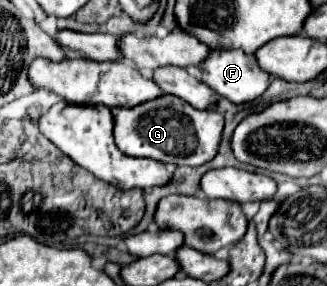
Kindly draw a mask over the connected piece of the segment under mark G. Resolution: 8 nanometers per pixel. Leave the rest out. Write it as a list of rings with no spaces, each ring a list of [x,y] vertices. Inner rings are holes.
[[[162,94],[154,100],[138,104],[136,108],[112,108],[112,116],[116,146],[124,154],[136,158],[152,158],[166,164],[206,164],[214,158],[224,128],[224,118],[220,112],[212,108],[192,108],[188,102],[172,94]]]

